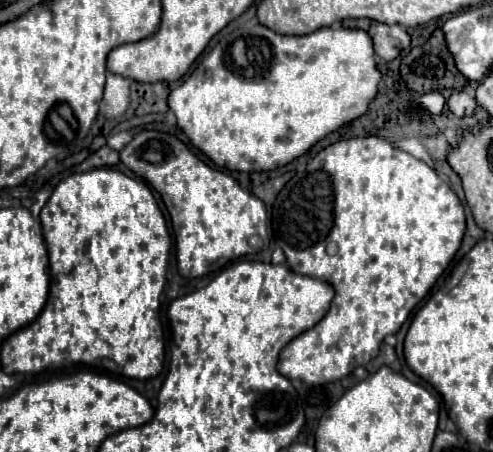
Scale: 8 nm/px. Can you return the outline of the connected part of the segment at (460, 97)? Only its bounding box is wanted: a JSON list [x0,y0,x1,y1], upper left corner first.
[447,92,475,118]

